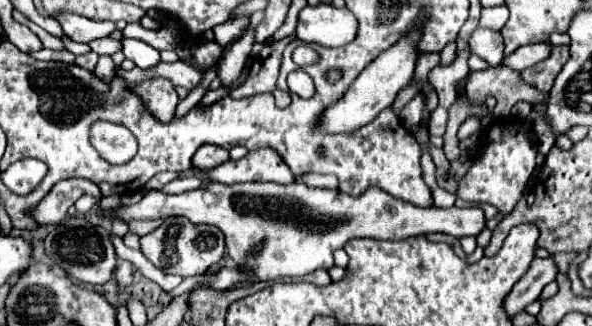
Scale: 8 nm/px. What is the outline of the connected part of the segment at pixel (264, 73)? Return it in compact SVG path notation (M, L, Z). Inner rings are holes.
M290 35L286 39L264 45L264 49L252 59L248 79L240 87L232 89L230 97L232 99L244 99L244 97L256 95L256 93L270 91L270 93L274 93L276 107L284 109L288 105L288 93L276 89L276 77L280 73L282 51L284 51L284 47L288 45L290 39L296 39L296 37Z

